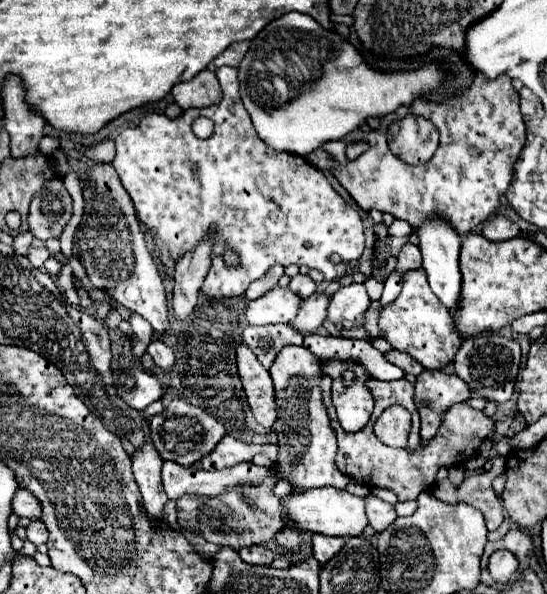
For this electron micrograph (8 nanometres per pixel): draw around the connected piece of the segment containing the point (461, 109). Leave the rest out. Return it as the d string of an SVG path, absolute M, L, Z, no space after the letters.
M477 73L475 81L469 85L469 89L463 95L443 101L443 103L417 99L415 105L407 107L407 111L411 115L421 115L421 117L429 119L439 129L441 141L439 141L439 149L431 161L415 167L415 165L407 165L401 159L397 159L387 149L387 133L385 133L387 117L385 117L385 119L381 119L381 127L377 129L377 133L367 133L361 137L369 143L369 149L365 153L361 153L355 161L349 161L345 155L347 145L353 139L331 141L325 145L325 151L329 151L337 161L337 167L333 171L335 177L365 211L379 209L383 213L391 213L395 219L403 219L403 221L411 223L413 227L423 225L431 217L441 217L441 219L447 219L447 223L451 223L451 227L459 235L467 235L467 233L475 231L475 227L479 223L487 221L499 209L499 197L511 185L513 165L517 163L519 153L525 145L525 123L523 123L523 117L519 111L519 95L511 87L511 79L503 75L503 77L489 81L487 77Z

